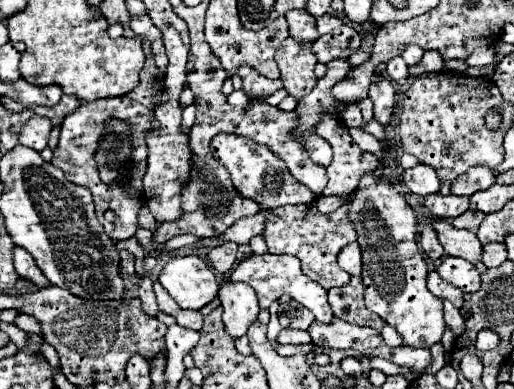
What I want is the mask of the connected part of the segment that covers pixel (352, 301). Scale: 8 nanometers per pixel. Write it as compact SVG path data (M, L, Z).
M359 276L351 278L351 282L347 286L331 288L329 304L331 304L331 310L335 312L335 316L349 324L369 326L375 330L383 328L383 318L379 318L377 314L369 312L363 306L363 282Z

